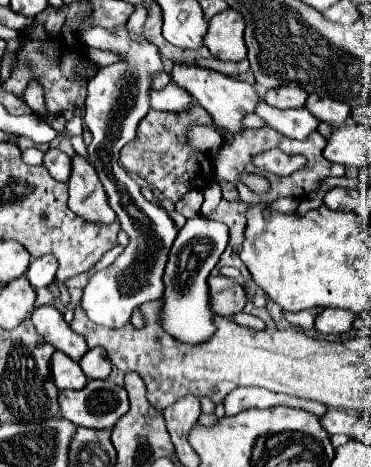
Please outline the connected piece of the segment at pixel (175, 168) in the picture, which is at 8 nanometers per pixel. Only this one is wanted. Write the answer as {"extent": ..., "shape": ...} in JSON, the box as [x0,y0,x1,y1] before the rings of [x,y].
{"extent":[119,104,213,202],"shape":[[[193,104],[193,108],[187,112],[151,110],[139,124],[139,136],[131,144],[123,146],[119,160],[125,170],[139,174],[171,202],[179,202],[191,190],[207,190],[213,184],[211,156],[207,152],[195,150],[189,144],[187,132],[193,126],[213,126],[211,116],[207,114],[207,110],[203,112],[199,104]]]}

